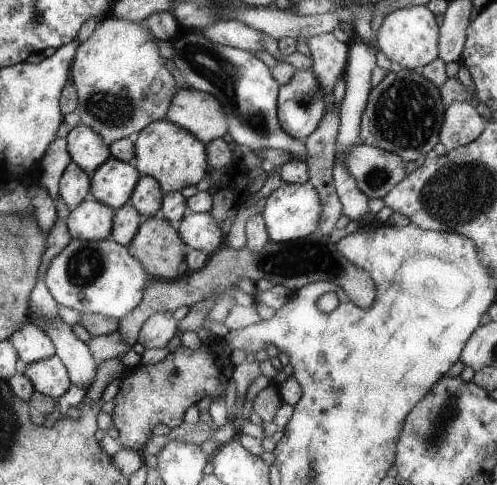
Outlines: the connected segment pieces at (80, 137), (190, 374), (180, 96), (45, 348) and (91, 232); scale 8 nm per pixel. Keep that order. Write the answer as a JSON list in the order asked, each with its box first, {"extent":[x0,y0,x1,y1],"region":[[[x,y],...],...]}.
[{"extent":[65,123,111,176],"region":[[[82,123],[70,130],[65,139],[72,162],[86,174],[93,176],[111,158],[109,147],[103,139]]]},{"extent":[110,337,229,452],"region":[[[215,337],[209,344],[203,344],[198,350],[190,350],[183,345],[170,352],[164,360],[158,364],[142,364],[134,366],[129,376],[121,376],[122,383],[118,384],[116,397],[112,400],[114,412],[110,414],[114,421],[114,427],[118,429],[117,441],[124,449],[131,449],[140,452],[145,443],[153,436],[152,430],[158,424],[165,424],[170,429],[182,425],[186,411],[194,405],[198,405],[204,399],[210,402],[224,399],[227,395],[227,384],[229,375],[226,375],[222,363],[226,358],[220,350],[220,343],[226,342],[225,338]]]},{"extent":[165,88,228,143],"region":[[[192,88],[178,89],[165,120],[206,143],[228,132],[222,104],[215,96]]]},{"extent":[8,322,55,366],"region":[[[34,322],[22,324],[14,334],[10,334],[8,342],[16,348],[18,358],[26,362],[27,366],[46,360],[55,354],[55,344],[52,338],[46,334],[44,328]]]},{"extent":[65,199,115,242],"region":[[[87,199],[65,219],[68,232],[73,239],[99,242],[112,237],[112,222],[115,222],[113,208],[95,199]]]}]

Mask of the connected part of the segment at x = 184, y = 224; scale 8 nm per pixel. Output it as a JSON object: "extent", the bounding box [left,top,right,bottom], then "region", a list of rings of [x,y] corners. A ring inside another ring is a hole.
{"extent":[178,213,222,256],"region":[[[209,213],[188,214],[178,223],[181,238],[190,249],[212,256],[222,244],[222,226]]]}

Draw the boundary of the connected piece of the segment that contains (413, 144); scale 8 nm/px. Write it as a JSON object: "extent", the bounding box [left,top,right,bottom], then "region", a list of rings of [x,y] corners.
{"extent":[359,68,444,163],"region":[[[394,68],[368,97],[362,114],[359,140],[363,144],[396,154],[405,163],[428,157],[438,142],[444,104],[435,84],[415,70]]]}

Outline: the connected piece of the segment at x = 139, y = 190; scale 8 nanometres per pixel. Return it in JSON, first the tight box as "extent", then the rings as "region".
{"extent":[130,176,164,218],"region":[[[141,176],[134,188],[130,204],[141,216],[146,218],[160,214],[164,194],[159,183],[150,176]]]}

